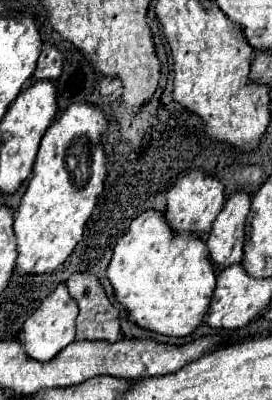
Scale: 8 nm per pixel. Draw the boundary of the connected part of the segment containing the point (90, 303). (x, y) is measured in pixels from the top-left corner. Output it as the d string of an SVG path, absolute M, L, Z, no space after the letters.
M73 273L67 287L71 297L79 303L75 339L117 341L121 337L119 309L107 299L99 279L93 273Z

